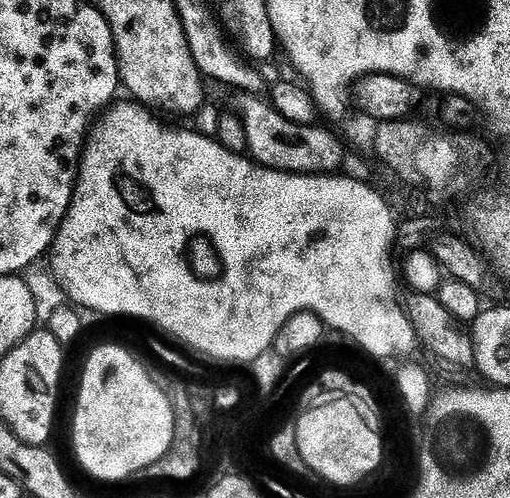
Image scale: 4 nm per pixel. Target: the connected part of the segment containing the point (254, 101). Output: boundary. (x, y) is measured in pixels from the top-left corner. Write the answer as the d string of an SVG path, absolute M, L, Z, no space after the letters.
M242 93L238 97L236 115L248 137L248 155L253 162L274 171L290 171L294 175L338 173L343 170L346 151L332 132L319 125L288 121L288 117L274 108L273 102L266 100L265 103L264 98L257 94Z

